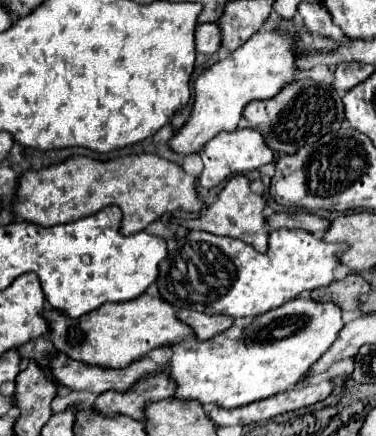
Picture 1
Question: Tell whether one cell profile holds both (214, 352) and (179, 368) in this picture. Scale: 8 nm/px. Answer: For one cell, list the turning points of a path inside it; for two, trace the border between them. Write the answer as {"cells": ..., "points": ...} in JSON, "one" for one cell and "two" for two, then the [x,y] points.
{"cells":"one","points":[[192,366]]}

